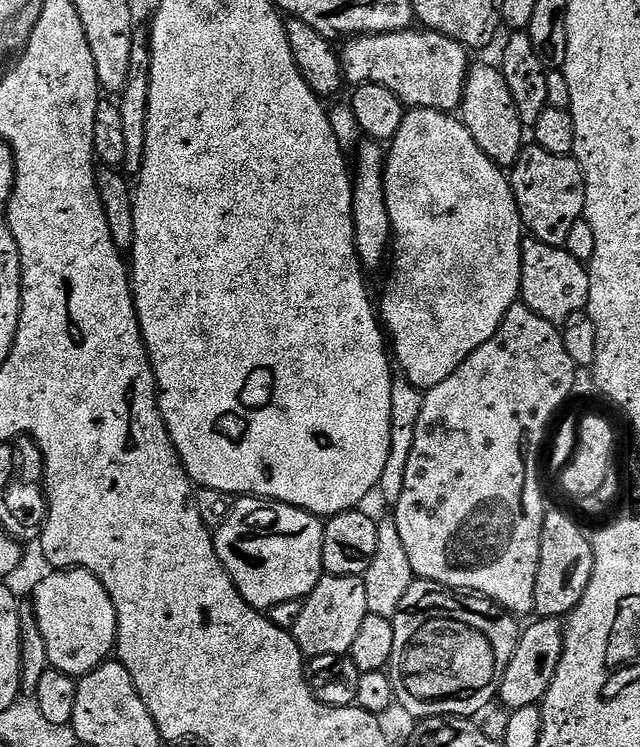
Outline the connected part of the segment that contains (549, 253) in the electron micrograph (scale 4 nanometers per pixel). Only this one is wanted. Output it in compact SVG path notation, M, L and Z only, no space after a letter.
M531 238L522 246L522 282L520 300L534 314L546 318L546 322L563 326L570 314L578 314L588 307L590 278L585 261L574 258L564 247L546 246Z

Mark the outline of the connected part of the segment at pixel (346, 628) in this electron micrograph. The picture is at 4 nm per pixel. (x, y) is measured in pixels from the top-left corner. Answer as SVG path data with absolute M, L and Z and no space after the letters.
M323 575L310 595L304 597L302 614L291 629L292 637L305 657L342 656L351 653L354 637L362 626L362 618L369 616L366 586L358 576Z

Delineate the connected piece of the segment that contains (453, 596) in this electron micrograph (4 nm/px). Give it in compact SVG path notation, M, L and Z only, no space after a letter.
M419 578L413 579L391 621L394 626L394 654L390 654L390 662L386 671L392 683L392 695L395 703L397 705L401 704L410 715L428 716L424 718L464 718L460 716L472 716L475 712L478 712L478 714L483 713L489 707L487 704L495 699L496 693L499 693L502 674L518 646L522 631L521 625L516 625L518 623L517 617L513 613L506 612L503 608L493 604L491 600L485 600L483 596L461 592L455 588L447 588L441 584Z

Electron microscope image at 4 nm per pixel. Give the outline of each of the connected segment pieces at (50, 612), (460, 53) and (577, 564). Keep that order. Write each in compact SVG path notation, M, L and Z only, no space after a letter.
M84 568L52 570L49 573L45 580L37 582L36 589L30 596L30 603L34 606L34 614L38 618L38 630L42 632L42 639L46 642L49 665L57 668L62 674L79 678L90 674L113 655L116 647L114 602L106 590L106 586L102 586L102 582L98 582L98 578Z
M416 31L383 32L377 36L345 39L344 48L339 49L344 79L352 86L382 88L398 97L405 106L455 113L464 98L470 67L469 49L437 32Z
M545 511L538 574L534 586L534 612L540 618L564 618L578 606L594 566L592 541L564 512Z

